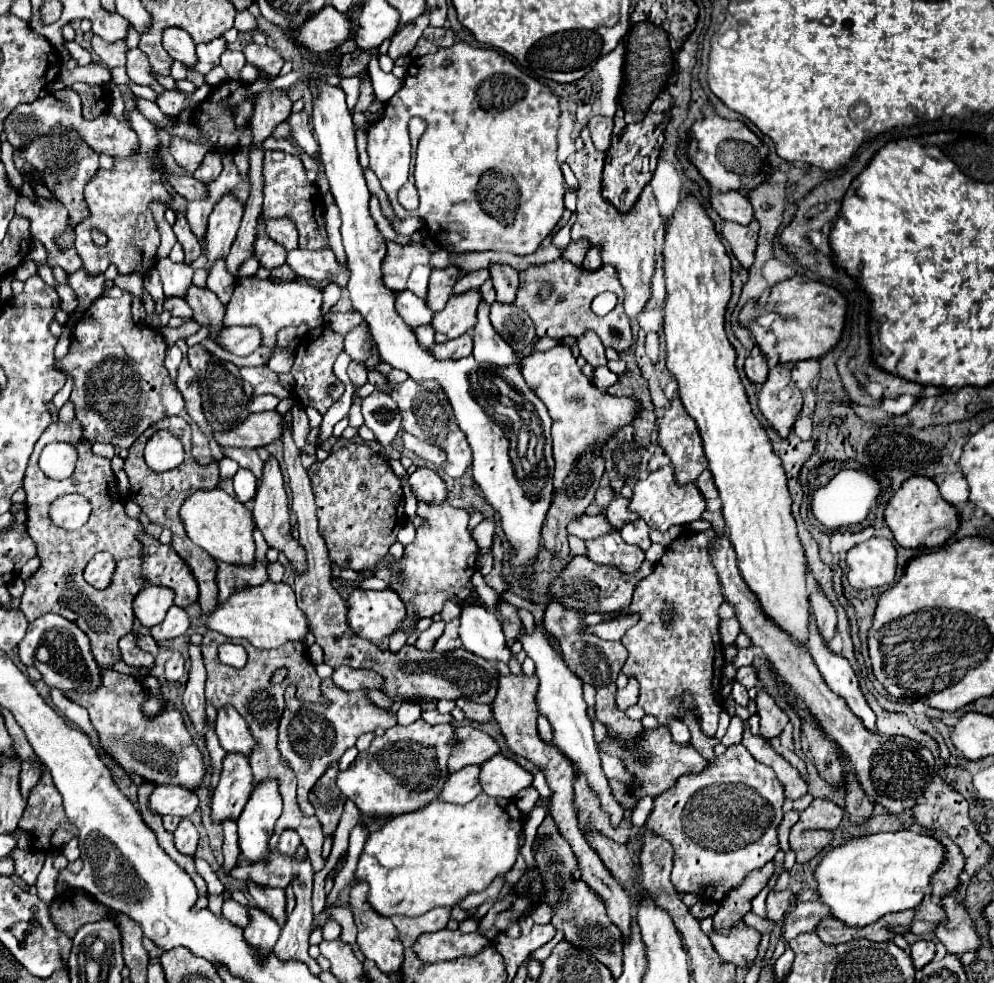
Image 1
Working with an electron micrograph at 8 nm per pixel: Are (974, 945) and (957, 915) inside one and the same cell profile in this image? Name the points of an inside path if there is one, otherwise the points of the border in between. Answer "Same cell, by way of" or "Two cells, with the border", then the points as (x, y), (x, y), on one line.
Same cell, by way of (965, 930)

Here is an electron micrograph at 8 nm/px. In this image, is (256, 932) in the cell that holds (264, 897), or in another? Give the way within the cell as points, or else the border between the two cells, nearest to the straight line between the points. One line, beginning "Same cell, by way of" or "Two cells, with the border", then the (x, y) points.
Two cells, with the border (257, 907), (259, 909), (262, 909), (262, 912), (266, 912), (268, 916), (273, 917), (273, 919), (278, 923), (278, 926), (281, 929)

